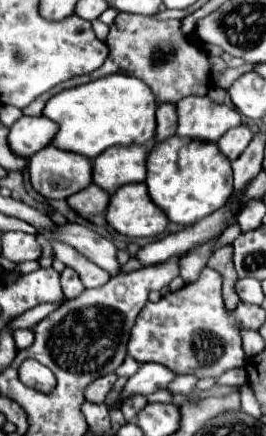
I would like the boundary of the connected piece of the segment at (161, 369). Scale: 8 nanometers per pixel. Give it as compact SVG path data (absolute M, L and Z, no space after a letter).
M141 363L139 371L133 377L129 377L129 381L127 381L127 385L119 397L117 407L121 405L121 401L125 397L131 397L135 393L151 395L157 389L165 389L175 377L177 377L177 373L173 369L161 365L161 363Z

